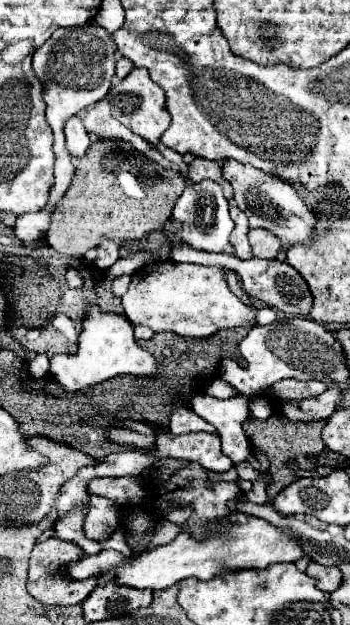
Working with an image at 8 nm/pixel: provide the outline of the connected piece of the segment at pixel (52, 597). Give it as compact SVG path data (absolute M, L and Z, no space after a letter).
M57 536L47 538L45 542L35 544L31 558L29 558L29 582L27 582L27 592L39 600L45 606L73 606L73 604L81 604L85 600L85 596L89 596L89 592L97 586L97 580L63 580L63 576L59 576L53 566L65 566L67 562L75 562L83 556L83 550L79 546L75 546L73 542L65 542Z

